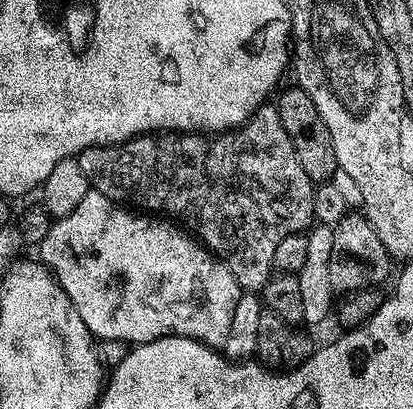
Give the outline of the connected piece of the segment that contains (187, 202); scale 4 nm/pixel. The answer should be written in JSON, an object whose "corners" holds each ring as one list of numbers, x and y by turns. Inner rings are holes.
{"corners":[[274,105,259,107,241,127,213,137,202,133,151,133,126,143,89,147,76,158,80,169,84,169,84,177,95,192,99,191,97,194,101,198,138,209,145,208,142,206,147,203,151,212,161,213,185,225,228,265,238,286,246,293,261,292,272,277,276,245,280,245,284,237,303,234,315,222,313,199,316,185,308,173,304,173,300,157,296,157,296,149,292,149,292,137,288,137]]}

